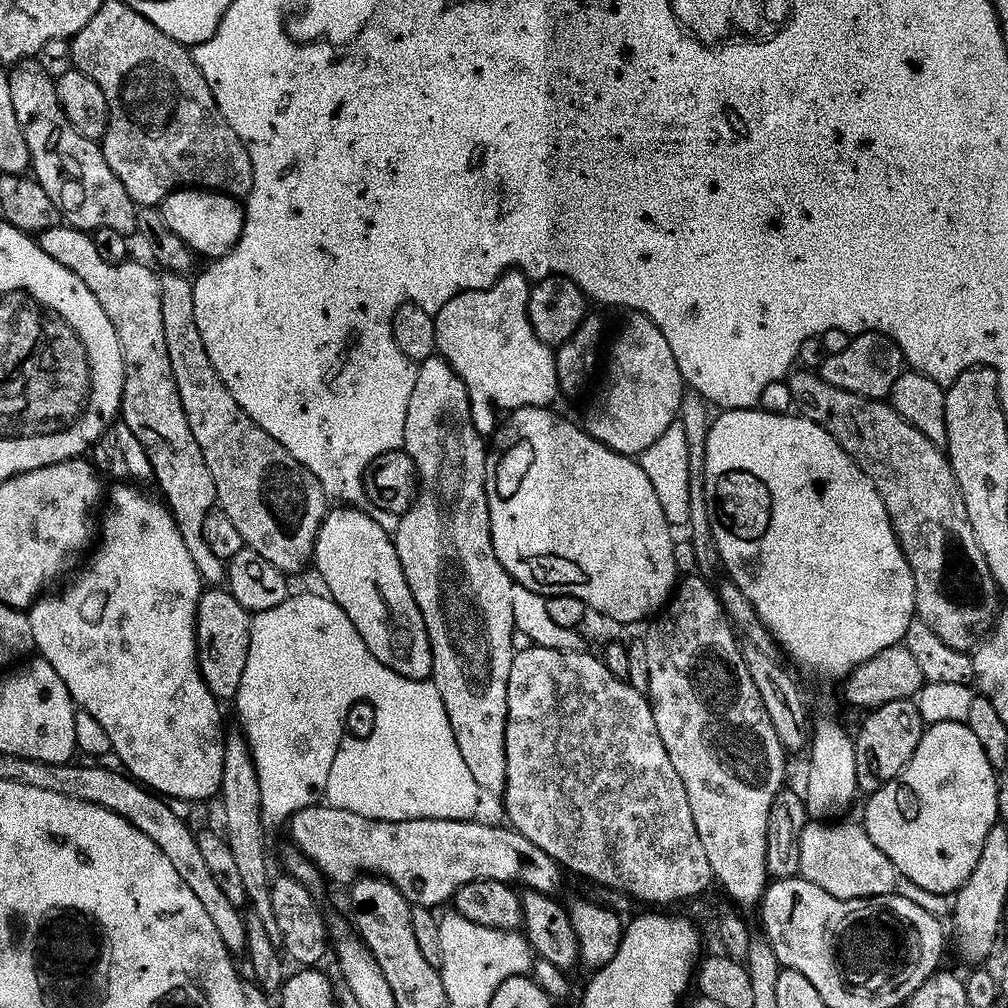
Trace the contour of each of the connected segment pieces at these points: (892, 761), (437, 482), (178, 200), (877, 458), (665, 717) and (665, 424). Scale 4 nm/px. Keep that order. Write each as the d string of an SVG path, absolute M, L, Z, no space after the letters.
M894 699L882 707L871 709L858 732L854 734L855 780L857 789L864 794L877 792L886 782L901 772L917 749L924 729L924 716L913 699Z
M433 354L426 359L419 361L416 368L416 381L414 390L410 390L410 402L406 410L406 426L404 427L403 451L414 462L416 475L418 477L418 491L412 505L407 508L399 517L400 525L394 528L394 543L396 553L400 559L402 570L406 574L406 582L414 594L414 602L420 609L426 634L430 642L432 651L432 675L430 677L433 686L438 690L438 698L442 698L442 706L446 706L446 718L450 718L450 730L454 730L454 742L458 742L458 750L462 753L462 759L466 761L466 766L470 770L470 775L474 777L474 782L478 782L481 793L496 792L503 793L506 782L506 722L508 721L508 683L510 682L510 662L514 655L512 648L512 636L516 632L514 622L514 609L512 600L512 585L514 583L508 571L498 562L494 554L492 545L492 535L490 534L490 514L488 513L488 503L486 502L486 490L484 489L484 471L488 454L486 451L485 437L476 428L472 420L472 407L468 401L468 391L462 382L462 378L446 363L443 356Z
M178 188L162 201L165 224L185 241L193 253L215 258L236 245L244 225L244 204L227 192L207 188Z
M793 371L786 380L795 411L831 434L842 450L846 450L848 457L870 478L874 490L878 490L896 541L900 543L906 562L914 574L916 616L926 626L930 626L946 646L967 649L968 639L975 634L976 628L987 629L995 621L998 615L998 589L990 574L990 566L986 566L986 558L982 558L982 550L978 550L978 538L974 538L974 530L970 530L966 502L962 502L960 487L947 455L937 444L930 442L926 434L910 426L902 414L892 409L891 403L871 400L850 390L830 386L830 382L826 382L815 371L799 371Z
M693 575L686 577L685 580L683 577L677 583L668 603L651 621L649 636L644 644L646 646L646 666L650 666L650 682L646 695L652 706L654 726L658 726L658 738L662 738L662 746L666 746L666 754L670 754L670 762L674 762L674 770L678 770L678 778L682 778L682 782L686 786L686 802L690 802L690 814L694 814L694 830L698 830L698 838L702 838L702 847L706 849L706 858L710 861L710 870L715 881L724 886L730 899L737 900L740 904L753 903L752 905L755 905L763 897L764 890L770 883L766 860L767 823L776 795L786 784L784 782L786 751L778 740L778 735L774 732L774 725L770 722L770 717L762 704L757 687L754 686L754 680L750 676L750 670L747 669L743 658L738 632L724 612L724 607L721 606L720 599L716 596L715 587L711 583L708 585L709 581L704 576Z
M632 314L629 317L620 337L612 344L604 405L593 410L586 431L607 448L635 457L645 452L670 425L677 423L686 385L662 330L645 316Z

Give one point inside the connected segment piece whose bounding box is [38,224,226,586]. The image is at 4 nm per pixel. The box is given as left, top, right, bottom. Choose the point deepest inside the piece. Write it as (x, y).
(129, 293)

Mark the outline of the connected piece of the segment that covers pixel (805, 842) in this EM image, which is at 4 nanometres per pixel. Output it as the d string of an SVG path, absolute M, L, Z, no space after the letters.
M809 822L798 838L799 875L805 880L822 886L826 894L843 900L861 900L867 896L887 896L895 889L898 873L896 868L870 842L866 830L859 824L844 822Z

